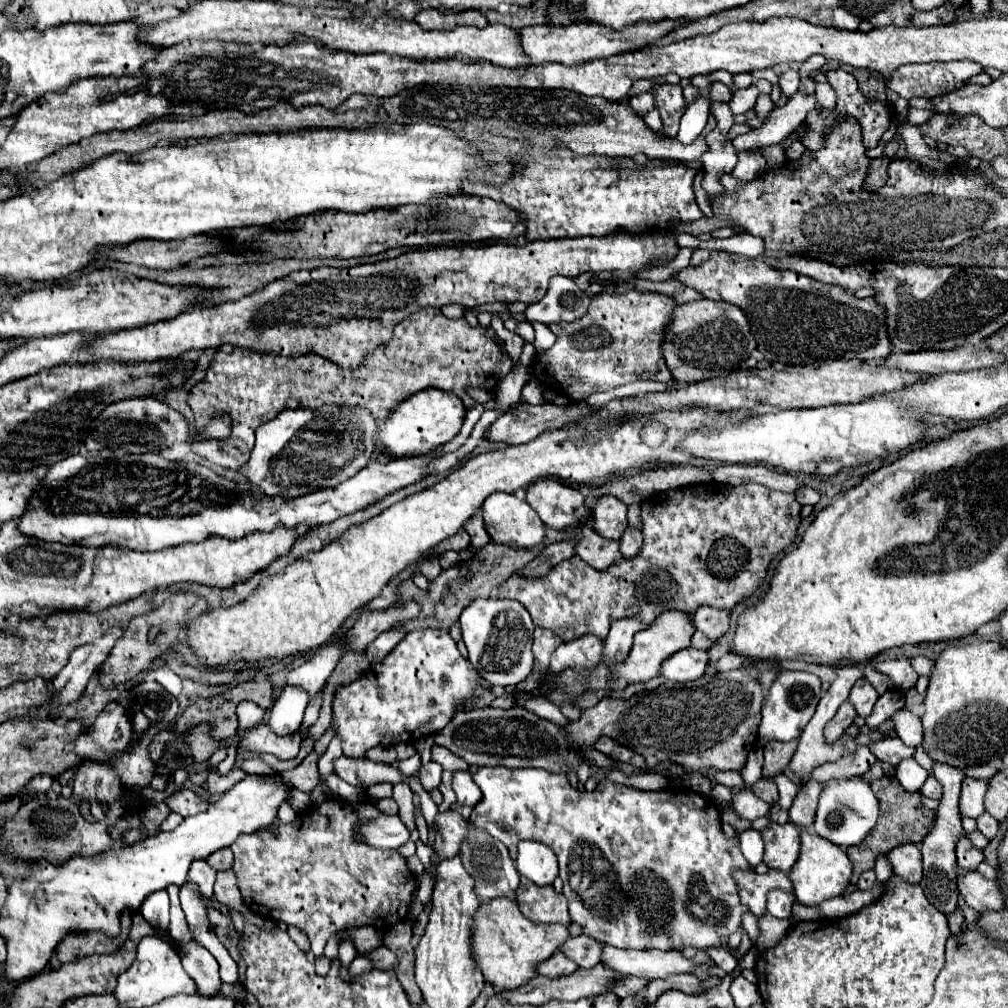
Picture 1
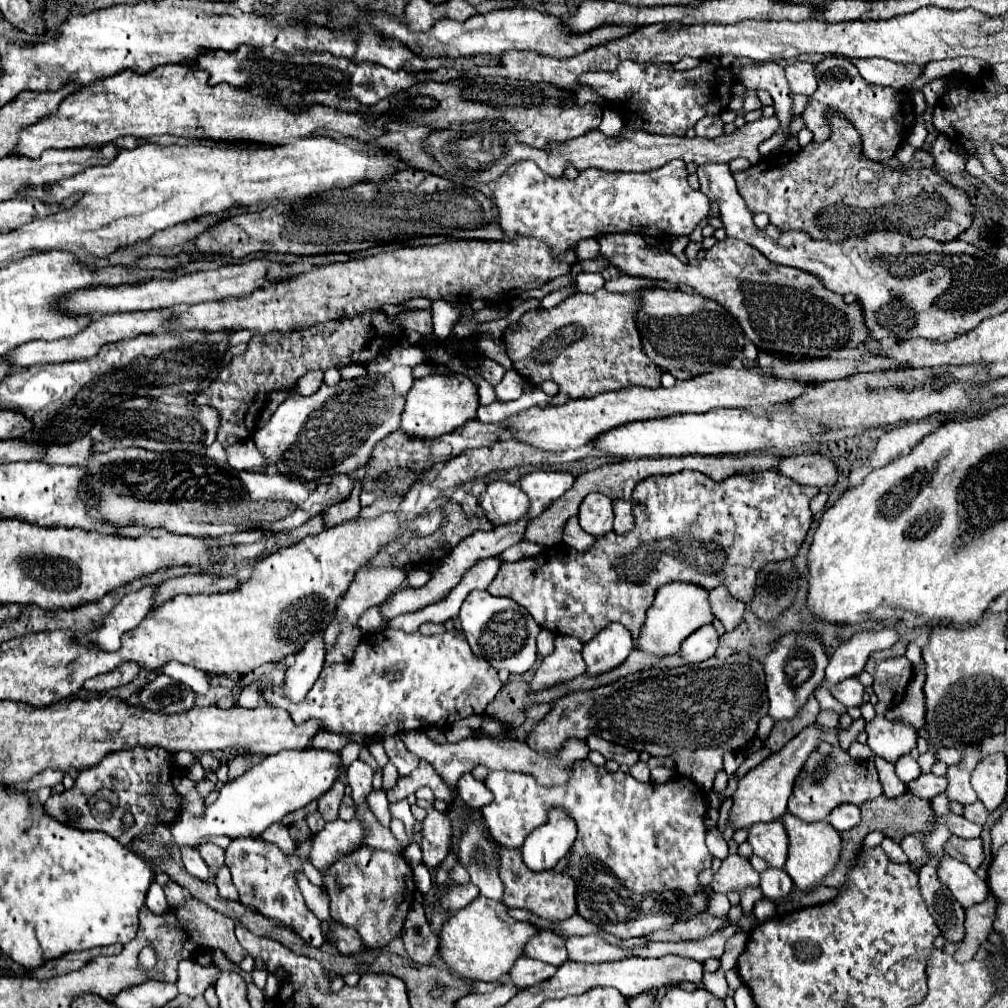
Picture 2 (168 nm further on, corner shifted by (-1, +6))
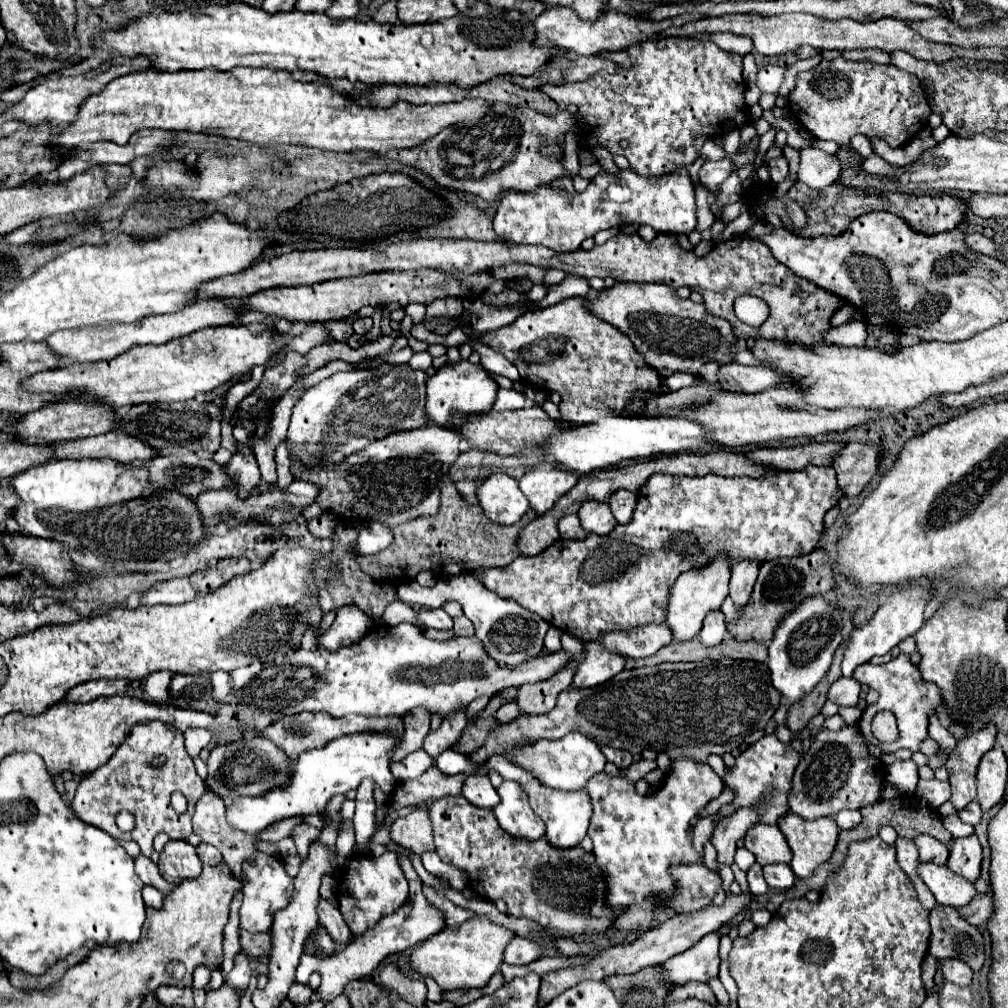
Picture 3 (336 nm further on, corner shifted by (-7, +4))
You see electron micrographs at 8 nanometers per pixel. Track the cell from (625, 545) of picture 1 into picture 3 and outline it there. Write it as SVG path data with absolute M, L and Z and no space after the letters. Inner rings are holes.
M616 490L610 500L610 510L614 514L614 518L618 520L618 524L628 524L632 520L632 512L636 508L636 492L630 490Z

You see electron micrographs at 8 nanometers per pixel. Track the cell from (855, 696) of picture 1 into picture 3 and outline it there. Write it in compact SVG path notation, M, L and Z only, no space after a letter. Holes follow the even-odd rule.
M840 678L828 690L828 700L838 706L856 706L860 694L860 684L854 678Z

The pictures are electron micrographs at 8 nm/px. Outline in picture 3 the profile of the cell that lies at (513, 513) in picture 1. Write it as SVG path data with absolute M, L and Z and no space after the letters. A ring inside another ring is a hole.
M506 474L488 476L478 486L476 496L484 514L492 522L504 526L518 522L530 508L526 496L518 488L518 482Z

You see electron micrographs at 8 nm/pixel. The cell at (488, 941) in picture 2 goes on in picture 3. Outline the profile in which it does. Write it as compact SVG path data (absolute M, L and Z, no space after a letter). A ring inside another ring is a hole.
M476 916L460 926L446 926L436 936L424 940L424 944L412 948L408 964L422 978L436 980L442 990L482 988L500 968L500 952L504 950L504 944L508 944L508 940L512 938L514 932L510 932L508 928L492 924L486 916Z

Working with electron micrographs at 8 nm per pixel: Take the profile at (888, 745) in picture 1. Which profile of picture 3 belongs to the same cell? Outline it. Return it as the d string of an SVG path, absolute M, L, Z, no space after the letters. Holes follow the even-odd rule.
M900 654L898 658L894 658L892 662L886 662L886 664L880 664L880 666L874 666L870 662L858 666L854 670L854 678L860 682L860 684L868 684L870 688L874 688L878 692L878 702L872 704L872 706L866 706L866 710L862 712L862 718L858 722L858 728L862 732L862 736L878 746L880 742L872 736L872 730L870 730L870 722L874 718L876 712L880 710L890 710L896 720L898 720L898 728L900 728L900 736L904 738L904 748L916 752L920 742L928 736L928 716L934 714L938 710L938 706L944 704L942 700L942 694L940 694L940 688L932 682L926 682L918 668L910 662L910 658L906 654Z

